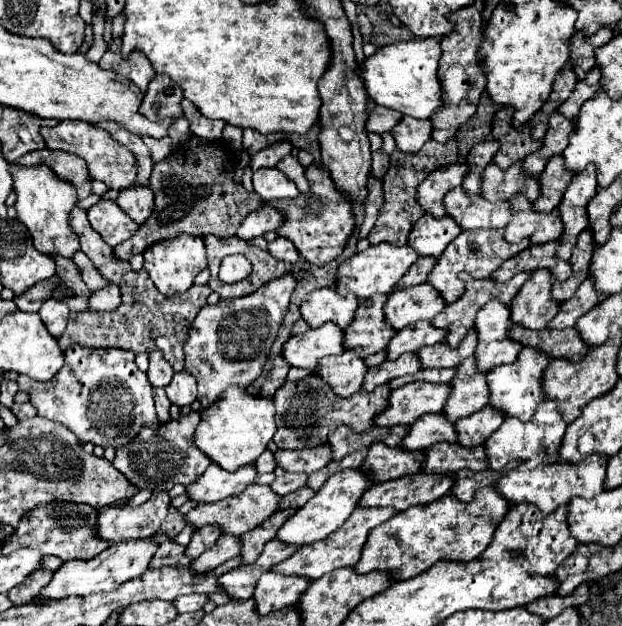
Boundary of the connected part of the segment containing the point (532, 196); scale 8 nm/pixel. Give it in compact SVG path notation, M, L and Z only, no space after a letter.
M516 161L516 165L508 169L500 169L496 163L490 163L484 169L480 193L488 201L496 201L496 199L508 201L516 193L524 193L530 201L536 201L540 193L540 181L538 177L528 177L520 161Z

